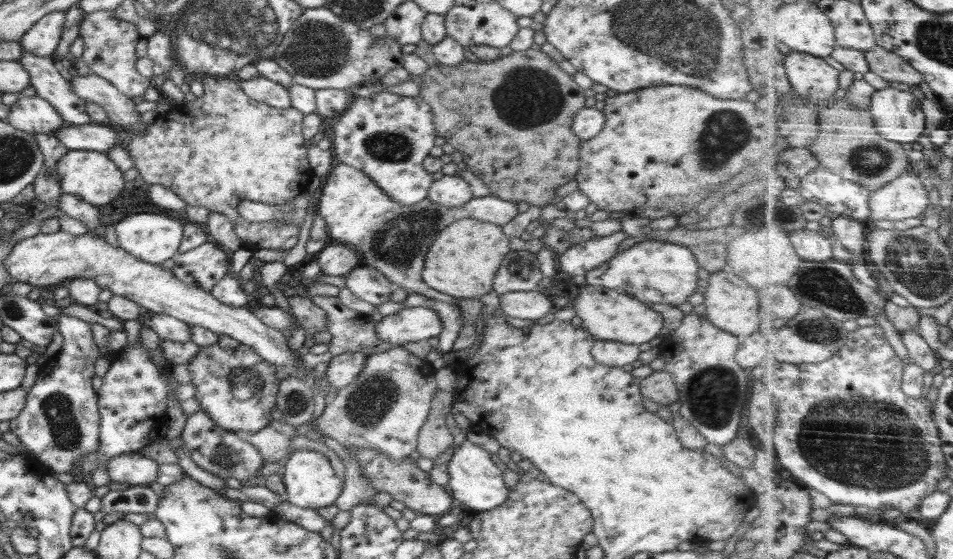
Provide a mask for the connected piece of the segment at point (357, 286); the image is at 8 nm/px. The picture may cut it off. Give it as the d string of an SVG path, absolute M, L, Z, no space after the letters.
M358 265L346 274L346 289L360 300L374 307L389 302L396 286L379 270L368 265Z

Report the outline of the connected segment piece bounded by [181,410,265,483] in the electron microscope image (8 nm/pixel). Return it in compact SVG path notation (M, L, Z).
M200 410L188 416L181 435L185 451L200 468L212 472L222 479L236 478L241 483L254 478L265 464L258 449L245 442L234 431L218 426L204 411Z

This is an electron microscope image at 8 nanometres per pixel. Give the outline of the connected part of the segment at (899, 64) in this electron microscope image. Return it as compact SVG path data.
M878 45L867 51L871 71L887 81L898 81L909 85L919 85L925 76L914 68L902 55Z

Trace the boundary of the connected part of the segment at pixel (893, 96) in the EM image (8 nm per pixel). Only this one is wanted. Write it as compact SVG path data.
M890 86L879 90L873 96L871 111L878 130L891 141L914 143L928 130L922 98L910 91Z

